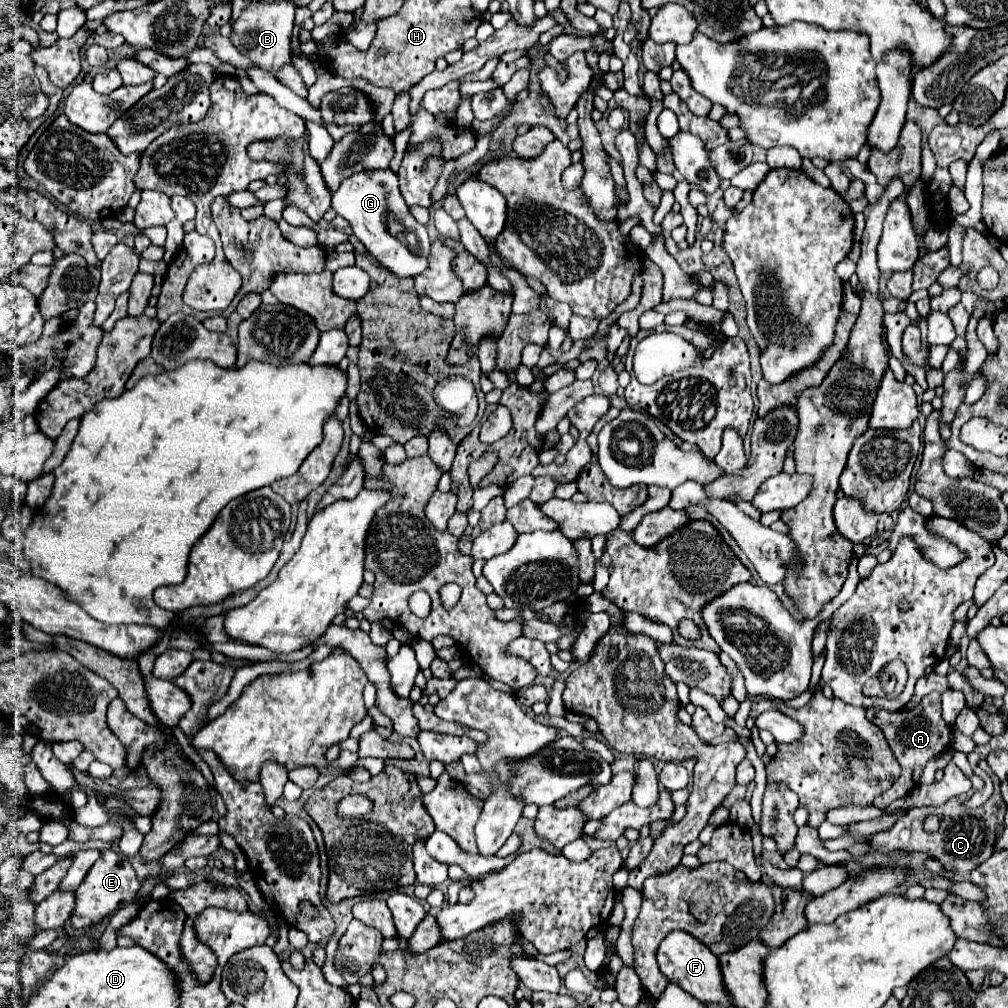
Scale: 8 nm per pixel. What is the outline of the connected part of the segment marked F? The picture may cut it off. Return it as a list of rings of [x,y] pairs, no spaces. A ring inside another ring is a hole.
[[[671,931],[659,945],[657,951],[659,969],[665,977],[669,977],[671,983],[677,983],[687,993],[697,997],[703,1003],[725,1003],[725,1007],[731,1007],[733,1001],[729,999],[729,993],[725,993],[725,983],[721,975],[719,959],[709,951],[707,945],[703,945],[699,939],[685,931]]]

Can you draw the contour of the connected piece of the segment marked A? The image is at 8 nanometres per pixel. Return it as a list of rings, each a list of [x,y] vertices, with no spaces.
[[[933,691],[919,705],[915,705],[913,709],[907,709],[907,707],[901,709],[901,711],[885,711],[881,707],[867,709],[867,717],[883,731],[889,747],[893,747],[897,751],[893,755],[897,757],[897,761],[903,769],[901,777],[893,783],[893,787],[873,801],[875,807],[887,807],[895,799],[905,797],[919,783],[919,777],[921,777],[921,771],[923,771],[925,763],[931,761],[933,757],[937,757],[939,753],[943,753],[949,747],[953,731],[951,731],[951,725],[945,723],[939,707],[941,707],[941,693]]]

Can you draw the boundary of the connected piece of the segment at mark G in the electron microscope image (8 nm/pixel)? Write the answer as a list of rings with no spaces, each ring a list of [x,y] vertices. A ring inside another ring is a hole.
[[[359,171],[349,179],[343,179],[339,189],[333,193],[333,203],[337,215],[351,223],[355,237],[367,247],[367,251],[393,275],[415,277],[427,267],[429,237],[425,225],[421,225],[403,201],[399,191],[399,177],[393,171]],[[391,217],[391,221],[389,221]]]

